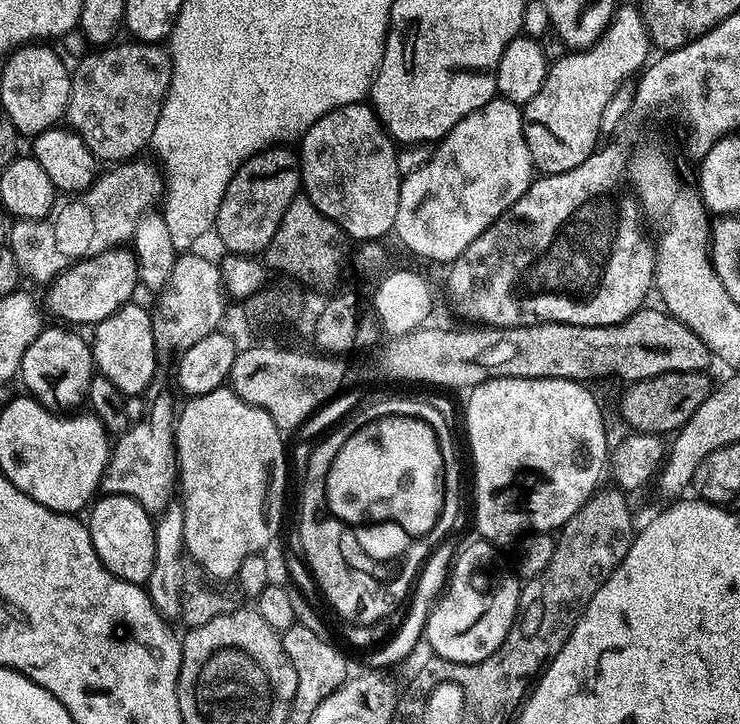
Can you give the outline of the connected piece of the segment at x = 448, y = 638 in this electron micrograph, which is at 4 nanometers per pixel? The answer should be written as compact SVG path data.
M491 543L468 544L459 549L446 587L428 613L428 625L424 627L426 644L433 648L441 660L459 664L477 664L482 662L506 638L512 623L516 621L520 607L521 581L496 557L497 549Z

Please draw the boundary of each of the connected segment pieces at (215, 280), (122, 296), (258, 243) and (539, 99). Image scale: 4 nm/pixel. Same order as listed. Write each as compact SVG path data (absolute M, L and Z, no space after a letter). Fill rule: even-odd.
M196 250L177 255L174 270L170 270L170 278L158 293L157 300L160 301L154 307L152 318L157 353L164 357L171 352L179 354L190 350L194 342L206 338L221 327L226 296L220 283L219 267L215 263L211 264L206 257L199 256Z
M127 247L108 248L102 254L97 256L85 256L84 259L76 261L70 265L65 272L61 272L55 280L47 285L48 306L47 311L52 311L54 315L61 316L61 321L67 322L72 326L80 326L76 324L88 324L94 326L98 322L102 322L102 318L110 318L110 314L114 314L114 310L118 310L123 304L129 303L133 299L132 296L138 289L138 277L136 275L136 254L135 251L129 250Z
M291 147L268 148L251 156L237 170L234 178L230 178L230 186L226 186L222 206L216 215L215 235L220 235L229 253L242 256L263 253L274 238L290 202L296 199L301 188L300 158Z
M620 6L617 7L616 15L608 29L589 48L569 51L562 59L549 63L542 90L538 90L531 102L522 108L526 146L530 150L532 167L537 173L562 174L566 170L574 170L574 166L582 166L582 162L586 162L586 158L590 158L593 152L597 151L599 144L596 143L602 140L599 128L602 110L614 92L649 63L648 48L650 49L648 31L640 19L639 11L635 7Z

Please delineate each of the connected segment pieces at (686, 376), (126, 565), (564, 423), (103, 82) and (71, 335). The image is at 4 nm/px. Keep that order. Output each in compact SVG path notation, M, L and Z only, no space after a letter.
M667 372L629 383L620 400L620 412L629 429L659 436L679 431L711 392L712 381L707 376L704 372Z
M104 494L91 505L86 523L90 538L94 542L94 550L106 570L131 584L147 585L150 570L154 570L156 525L153 513L147 512L138 501L129 496Z
M498 378L487 380L467 393L468 405L464 408L464 424L468 427L468 444L472 447L472 464L476 467L476 528L481 532L485 541L493 545L511 545L517 538L530 532L551 533L564 527L592 493L601 487L600 475L605 475L606 465L610 460L610 440L604 433L604 416L600 413L600 404L591 392L591 387L585 386L578 380L559 380L558 378Z
M131 42L132 44L113 43L99 50L89 51L81 56L71 69L72 85L66 113L67 127L77 132L82 142L96 157L97 161L127 162L139 157L143 148L149 147L158 114L164 105L164 99L170 86L172 57L160 44Z
M68 326L45 327L30 343L22 356L19 379L24 379L27 395L32 396L46 408L53 410L76 410L88 400L88 390L94 377L92 349L89 341L79 336L79 331Z

